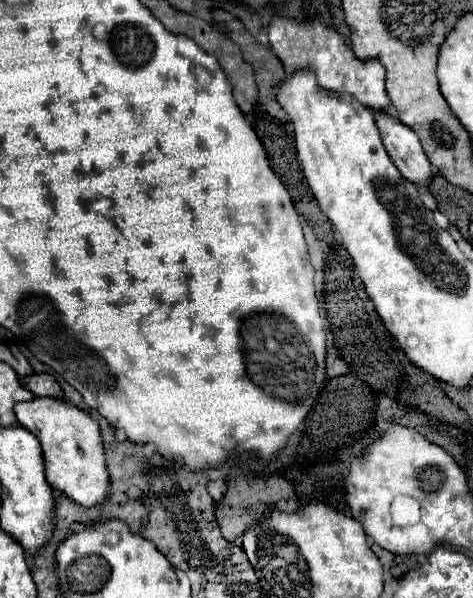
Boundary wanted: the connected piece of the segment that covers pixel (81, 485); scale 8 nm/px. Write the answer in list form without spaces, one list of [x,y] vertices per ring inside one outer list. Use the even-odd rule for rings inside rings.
[[[34,398],[30,402],[16,404],[16,418],[40,440],[46,464],[46,480],[54,490],[84,508],[108,502],[112,482],[106,470],[100,426],[90,418],[90,414],[70,406],[64,400]]]

